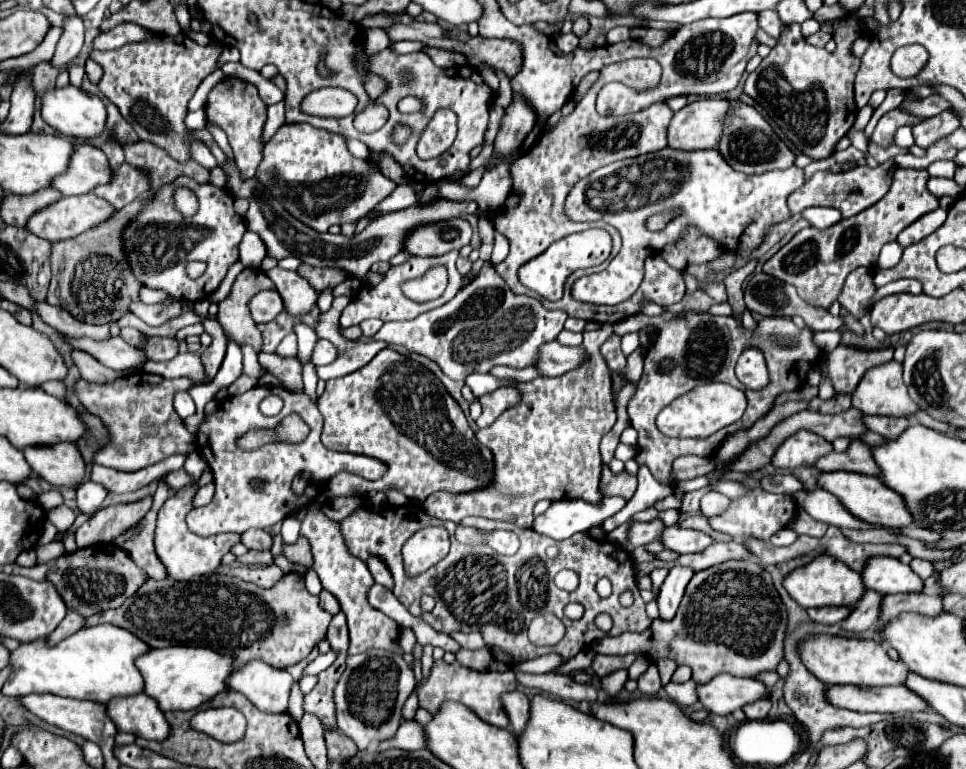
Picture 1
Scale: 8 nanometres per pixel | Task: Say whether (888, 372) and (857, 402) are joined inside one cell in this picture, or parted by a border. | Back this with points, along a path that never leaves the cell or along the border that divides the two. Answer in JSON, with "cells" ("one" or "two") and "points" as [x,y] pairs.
{"cells":"one","points":[[863,394]]}

